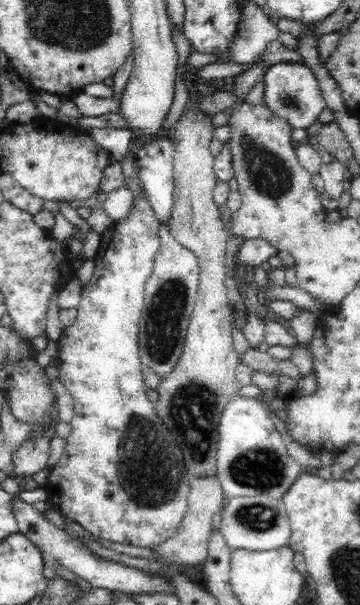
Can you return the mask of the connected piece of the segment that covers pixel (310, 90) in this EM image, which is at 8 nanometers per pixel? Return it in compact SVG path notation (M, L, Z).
M280 62L266 68L264 74L264 106L280 120L284 120L292 130L316 130L318 116L326 110L326 100L322 96L320 84L314 72L306 64Z

